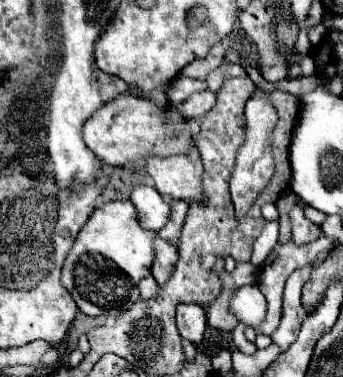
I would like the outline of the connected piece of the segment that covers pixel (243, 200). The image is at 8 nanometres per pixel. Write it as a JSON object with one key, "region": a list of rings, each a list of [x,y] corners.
{"region":[[[257,87],[253,97],[247,101],[245,119],[247,119],[245,141],[237,151],[237,161],[235,161],[235,169],[233,169],[233,175],[231,175],[231,197],[233,197],[233,203],[235,203],[237,217],[243,217],[245,211],[253,205],[257,195],[263,191],[263,187],[271,179],[273,167],[275,167],[273,155],[271,155],[271,145],[269,145],[269,133],[273,131],[273,127],[277,123],[277,115],[275,115],[271,103],[263,97],[261,87]]]}

